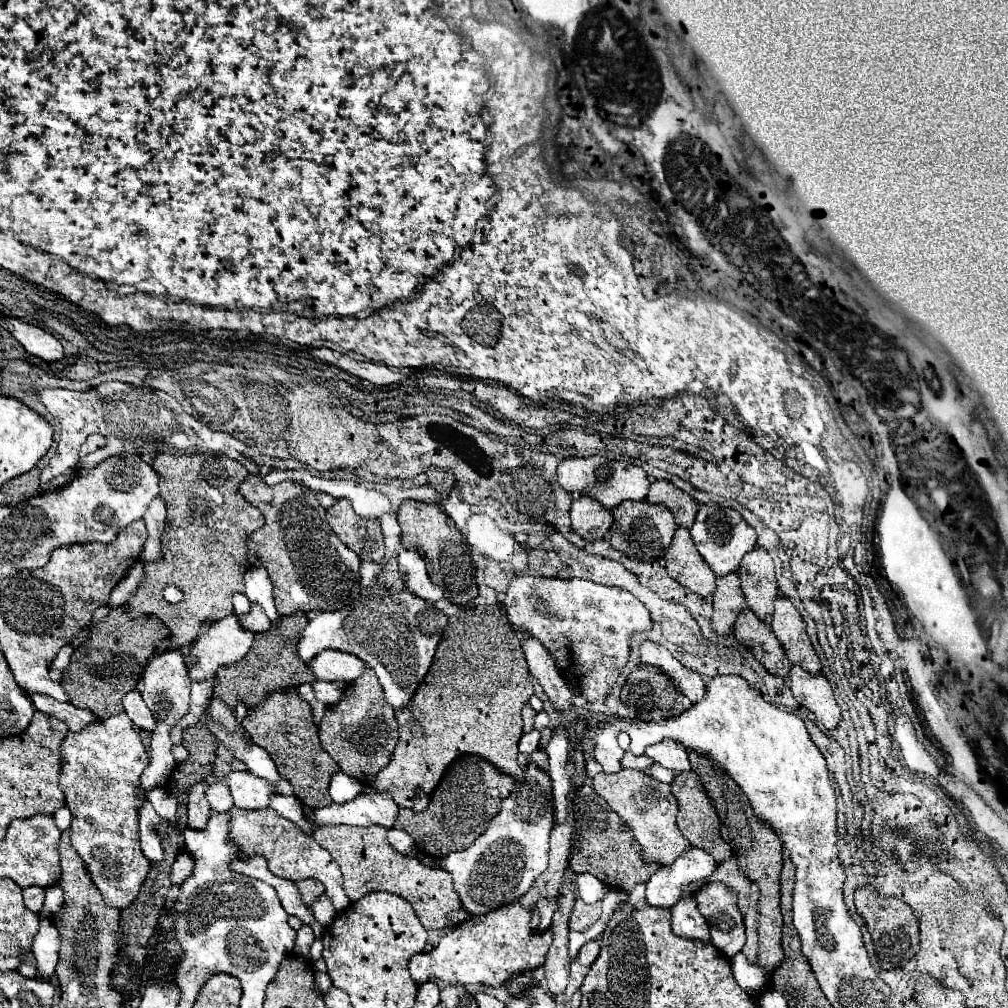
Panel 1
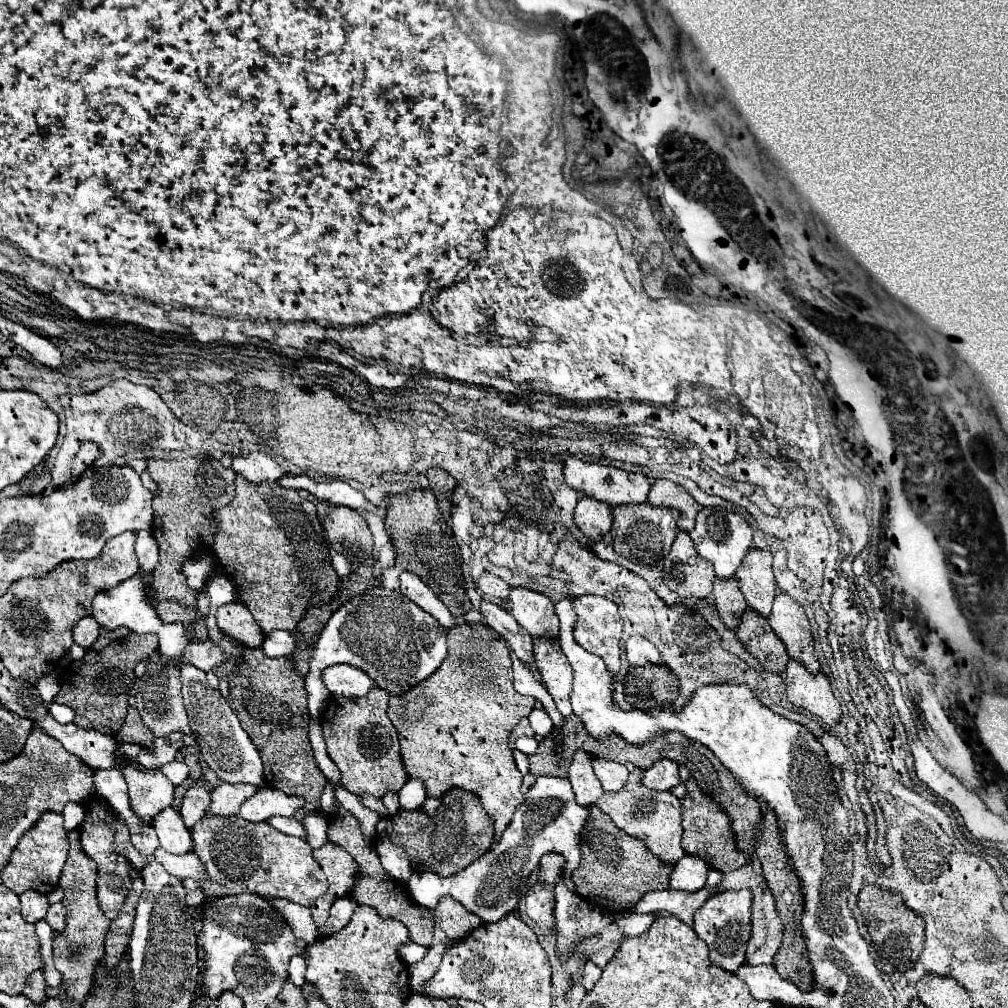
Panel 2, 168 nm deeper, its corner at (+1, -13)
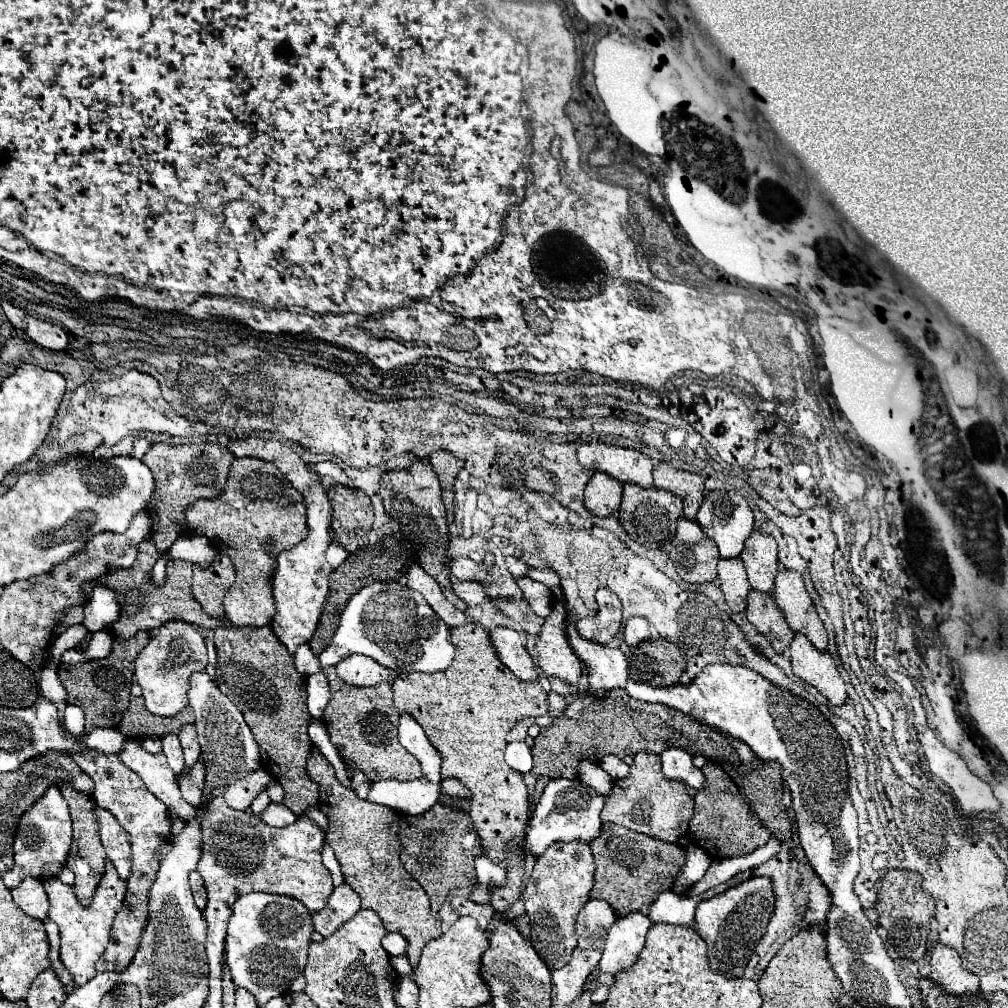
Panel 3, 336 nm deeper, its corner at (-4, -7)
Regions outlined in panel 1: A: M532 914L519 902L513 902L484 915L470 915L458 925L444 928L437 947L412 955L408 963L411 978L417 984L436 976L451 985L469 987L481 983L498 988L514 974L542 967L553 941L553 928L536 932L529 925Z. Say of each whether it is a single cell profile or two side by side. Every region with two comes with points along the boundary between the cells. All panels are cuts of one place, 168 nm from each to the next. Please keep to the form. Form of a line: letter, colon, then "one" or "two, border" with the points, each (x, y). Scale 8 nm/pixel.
A: one

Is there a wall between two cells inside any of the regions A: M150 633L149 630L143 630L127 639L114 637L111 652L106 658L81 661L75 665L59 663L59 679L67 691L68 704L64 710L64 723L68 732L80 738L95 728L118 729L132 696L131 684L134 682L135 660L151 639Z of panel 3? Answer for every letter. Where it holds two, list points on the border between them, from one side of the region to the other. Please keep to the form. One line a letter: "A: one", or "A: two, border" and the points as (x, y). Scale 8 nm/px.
A: two, border (68, 703), (74, 703), (82, 712), (84, 734)

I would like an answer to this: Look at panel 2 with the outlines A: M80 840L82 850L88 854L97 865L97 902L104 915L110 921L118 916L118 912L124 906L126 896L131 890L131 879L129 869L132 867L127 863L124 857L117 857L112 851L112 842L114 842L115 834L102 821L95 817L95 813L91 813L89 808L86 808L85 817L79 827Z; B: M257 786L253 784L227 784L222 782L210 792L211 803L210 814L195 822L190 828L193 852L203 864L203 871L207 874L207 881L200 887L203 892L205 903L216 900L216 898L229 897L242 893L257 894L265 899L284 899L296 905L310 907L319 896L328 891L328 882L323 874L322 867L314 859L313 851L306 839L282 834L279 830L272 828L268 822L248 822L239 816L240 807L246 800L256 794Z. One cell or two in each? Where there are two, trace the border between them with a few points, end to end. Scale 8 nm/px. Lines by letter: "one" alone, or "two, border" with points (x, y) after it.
A: one
B: two, border (210, 814), (224, 815), (237, 815)

